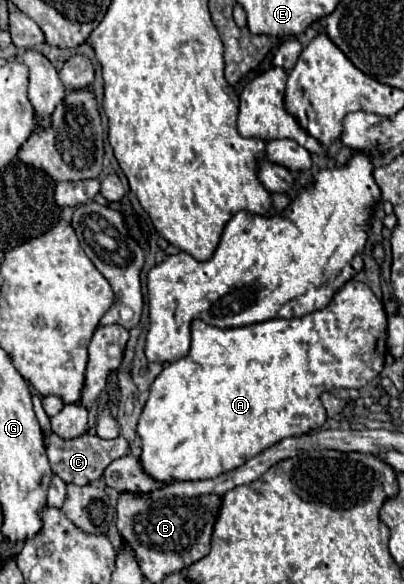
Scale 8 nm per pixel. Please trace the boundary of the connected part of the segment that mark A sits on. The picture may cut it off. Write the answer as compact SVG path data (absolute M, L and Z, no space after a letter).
M360 281L346 283L334 295L334 301L328 303L328 307L308 313L304 317L296 317L296 319L270 319L270 321L262 321L262 323L254 323L246 327L236 327L236 329L218 329L218 327L206 325L200 319L194 319L192 321L192 345L190 345L188 355L174 363L164 365L162 373L154 379L150 387L150 397L140 415L138 437L142 441L140 461L142 461L144 471L148 471L158 481L200 481L204 477L216 477L216 475L222 475L224 471L244 465L246 459L250 459L252 455L258 455L260 451L276 445L278 441L286 437L300 437L300 435L320 429L326 423L326 409L322 407L322 401L320 401L320 395L324 391L332 391L336 387L358 387L360 389L368 385L374 377L378 377L380 371L384 369L386 323L388 323L388 317L386 317L382 301L370 291L366 283L360 283Z

